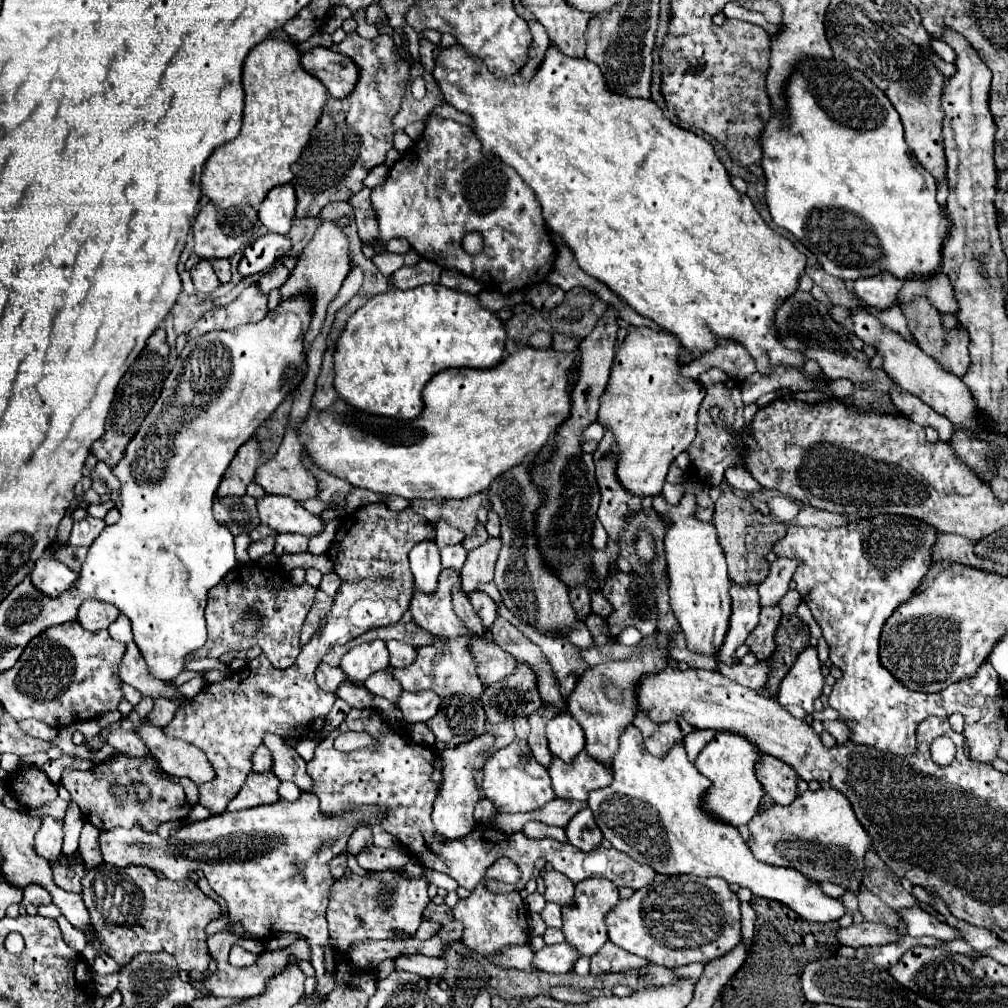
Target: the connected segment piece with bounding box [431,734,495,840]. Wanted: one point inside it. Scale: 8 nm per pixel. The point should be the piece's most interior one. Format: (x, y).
(452, 814)

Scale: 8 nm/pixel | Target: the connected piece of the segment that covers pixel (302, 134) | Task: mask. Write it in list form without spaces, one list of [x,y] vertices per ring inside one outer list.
[[[263,40],[261,44],[257,44],[257,48],[249,52],[243,64],[243,90],[245,108],[241,132],[235,140],[229,140],[215,148],[215,152],[205,162],[201,176],[201,192],[209,198],[211,204],[217,204],[217,208],[221,210],[227,210],[235,204],[249,204],[257,208],[271,188],[291,182],[291,164],[297,162],[297,158],[301,156],[301,150],[309,142],[311,130],[317,124],[321,110],[329,98],[325,86],[317,78],[309,76],[299,64],[299,52],[283,40]]]

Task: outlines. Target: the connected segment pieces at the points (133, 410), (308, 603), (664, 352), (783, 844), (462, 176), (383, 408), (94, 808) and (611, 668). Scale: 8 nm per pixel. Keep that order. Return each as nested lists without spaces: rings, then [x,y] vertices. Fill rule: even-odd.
[[[159,328],[151,334],[145,350],[137,356],[135,364],[131,364],[129,370],[125,372],[125,376],[121,378],[113,404],[111,404],[111,412],[105,422],[105,434],[101,436],[99,442],[95,442],[91,446],[91,454],[97,460],[103,460],[109,468],[113,468],[113,464],[117,464],[117,460],[121,460],[121,456],[125,456],[125,444],[129,444],[129,440],[137,434],[141,420],[145,420],[145,416],[149,414],[149,408],[153,408],[157,396],[161,396],[163,382],[169,376],[167,356],[169,356],[169,344],[165,340],[165,330]]]
[[[249,562],[249,564],[237,564],[221,584],[217,584],[209,592],[209,604],[205,608],[205,620],[207,620],[207,642],[201,652],[195,656],[203,658],[219,658],[225,652],[231,650],[249,650],[253,646],[259,646],[263,654],[269,658],[269,662],[275,668],[289,668],[293,666],[295,658],[301,652],[299,644],[299,634],[303,628],[303,622],[313,606],[317,588],[309,584],[295,586],[289,582],[289,574],[277,564],[259,564],[259,562]],[[249,612],[257,612],[261,620],[259,632],[255,636],[241,636],[239,632],[233,632],[233,624],[237,620],[243,620]]]
[[[631,328],[629,336],[615,354],[609,384],[601,396],[597,422],[609,428],[617,440],[619,460],[615,476],[627,492],[641,498],[661,494],[661,486],[665,482],[671,462],[675,460],[677,454],[687,450],[687,446],[695,440],[697,434],[697,410],[705,398],[705,388],[701,388],[695,380],[683,378],[679,374],[681,370],[681,364],[677,360],[679,346],[681,346],[679,340],[669,332],[655,332],[651,328]]]
[[[835,788],[803,792],[789,806],[769,806],[749,820],[749,848],[761,862],[793,866],[815,882],[841,884],[855,892],[861,886],[863,856],[871,848],[871,836],[855,818],[849,800]]]
[[[429,118],[423,136],[413,142],[405,156],[391,168],[389,178],[371,190],[371,202],[379,218],[383,242],[405,238],[425,260],[433,260],[441,268],[459,270],[465,276],[483,282],[489,290],[509,294],[539,284],[555,266],[557,250],[549,228],[545,228],[541,204],[537,204],[533,190],[513,168],[501,164],[497,156],[483,156],[481,142],[473,136],[473,128],[457,124],[455,120]],[[469,232],[479,232],[483,236],[483,250],[479,254],[467,254],[461,246],[463,236]]]
[[[425,284],[413,290],[389,288],[373,296],[361,306],[339,334],[335,352],[335,388],[337,396],[349,404],[379,416],[397,420],[413,420],[423,410],[421,390],[429,378],[447,368],[493,368],[503,360],[505,352],[505,324],[499,316],[483,308],[477,296],[457,292],[441,284]]]
[[[115,754],[111,760],[93,766],[91,770],[73,770],[65,768],[61,784],[71,792],[71,800],[75,800],[83,812],[83,818],[97,826],[99,830],[109,828],[145,828],[145,832],[157,832],[159,824],[173,822],[173,820],[185,820],[191,814],[191,804],[185,798],[185,792],[181,784],[175,784],[161,776],[161,768],[153,756],[145,754],[141,758],[133,758],[127,754]],[[135,782],[145,782],[151,790],[151,800],[139,802],[135,798]],[[111,784],[119,784],[127,790],[125,798],[115,798],[115,794],[109,790]]]
[[[655,632],[653,636],[645,636],[639,642],[637,656],[631,656],[629,660],[617,660],[617,664],[599,664],[597,668],[589,668],[589,672],[579,678],[573,694],[569,696],[567,708],[585,730],[585,750],[589,756],[603,764],[613,760],[619,746],[619,736],[627,726],[631,726],[637,712],[637,686],[643,676],[657,674],[669,666],[669,646],[669,634]]]

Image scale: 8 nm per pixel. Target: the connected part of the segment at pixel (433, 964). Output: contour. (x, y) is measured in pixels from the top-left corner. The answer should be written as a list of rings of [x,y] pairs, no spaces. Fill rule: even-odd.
[[[422,954],[398,956],[394,960],[394,970],[411,972],[429,980],[443,980],[447,962],[443,958],[429,957]]]

